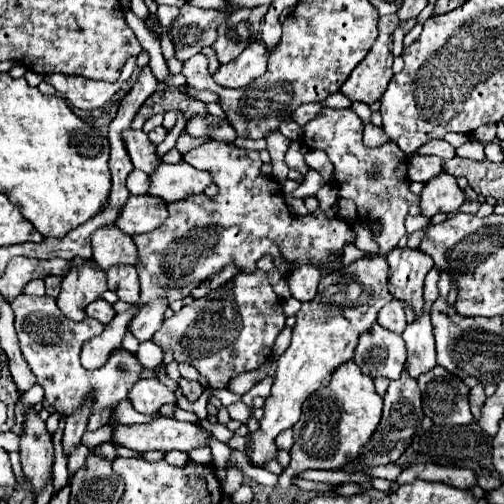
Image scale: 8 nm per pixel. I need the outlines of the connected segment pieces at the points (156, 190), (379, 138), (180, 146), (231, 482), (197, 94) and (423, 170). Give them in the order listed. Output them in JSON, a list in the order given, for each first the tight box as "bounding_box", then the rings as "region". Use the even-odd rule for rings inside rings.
[{"bounding_box":[148,161,214,203],"region":[[[186,161],[178,165],[162,163],[162,167],[158,167],[158,171],[150,175],[150,179],[152,185],[148,193],[162,197],[168,203],[184,201],[190,195],[200,195],[214,181],[210,171],[200,171]]]},{"bounding_box":[363,123,392,148],"region":[[[372,123],[364,125],[363,144],[368,148],[380,147],[388,141],[392,141],[384,132],[382,127]]]},{"bounding_box":[176,132,204,155],"region":[[[184,132],[178,138],[178,143],[176,143],[176,149],[178,149],[178,151],[180,151],[182,155],[184,155],[186,151],[190,151],[190,149],[198,147],[198,145],[200,145],[202,141],[204,141],[204,139],[192,139],[190,135]]]},{"bounding_box":[222,468,243,495],"region":[[[237,468],[227,469],[227,476],[224,479],[222,486],[224,491],[232,495],[236,490],[238,490],[243,485],[243,473]]]},{"bounding_box":[184,84,219,103],"region":[[[187,84],[184,85],[184,87],[187,90],[187,94],[189,97],[200,100],[204,103],[211,103],[211,102],[217,102],[219,103],[219,97],[215,93],[212,93],[211,91],[204,91],[204,90],[196,90]]]},{"bounding_box":[408,155,442,181],"region":[[[410,155],[408,157],[408,175],[410,181],[430,181],[442,173],[442,159],[432,155]]]}]

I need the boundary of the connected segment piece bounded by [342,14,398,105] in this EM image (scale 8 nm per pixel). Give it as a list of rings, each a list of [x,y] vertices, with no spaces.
[[[396,14],[380,17],[378,21],[378,39],[372,45],[372,51],[362,59],[362,63],[350,73],[350,79],[342,85],[342,93],[350,101],[372,103],[382,97],[390,79],[392,79],[392,33],[398,27]]]

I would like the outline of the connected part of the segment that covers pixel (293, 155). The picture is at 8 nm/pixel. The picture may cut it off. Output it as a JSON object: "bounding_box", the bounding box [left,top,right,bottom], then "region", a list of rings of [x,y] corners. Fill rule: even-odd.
{"bounding_box":[284,141,308,175],"region":[[[300,141],[292,143],[290,149],[286,151],[286,157],[284,157],[288,169],[296,169],[296,171],[300,171],[302,175],[306,175],[306,171],[308,171],[308,165],[306,165],[306,161],[304,161],[304,155],[306,155],[306,153],[308,153],[308,147],[306,147],[304,143],[300,143]]]}

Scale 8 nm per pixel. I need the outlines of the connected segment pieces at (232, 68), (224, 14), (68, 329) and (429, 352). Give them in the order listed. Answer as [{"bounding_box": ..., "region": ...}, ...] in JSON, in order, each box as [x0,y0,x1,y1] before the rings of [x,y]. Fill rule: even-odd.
[{"bounding_box":[212,43,268,87],"region":[[[250,43],[236,59],[222,63],[212,77],[224,87],[246,87],[266,71],[266,53],[268,51],[262,43]]]},{"bounding_box":[168,5,230,61],"region":[[[184,5],[178,19],[168,29],[170,41],[176,47],[176,57],[180,61],[186,61],[192,55],[200,53],[202,47],[214,43],[214,39],[218,39],[218,25],[224,23],[230,15],[230,11],[198,9]]]},{"bounding_box":[12,295,144,415],"region":[[[18,295],[12,301],[14,317],[16,317],[16,333],[20,341],[20,349],[24,359],[28,361],[30,369],[38,377],[38,385],[44,387],[44,401],[64,415],[72,415],[74,411],[82,409],[86,403],[86,397],[92,399],[92,411],[102,413],[106,409],[116,411],[122,399],[128,399],[128,393],[136,381],[140,381],[140,375],[144,367],[140,365],[138,357],[134,353],[128,353],[126,349],[116,349],[108,363],[96,371],[86,371],[80,365],[80,347],[86,339],[92,339],[94,335],[100,335],[104,331],[104,325],[94,319],[84,319],[80,323],[64,317],[58,311],[54,297],[36,297],[36,295]],[[118,365],[128,365],[128,375],[118,373]]]},{"bounding_box":[402,305,436,377],"region":[[[426,305],[420,317],[404,329],[402,339],[408,349],[408,373],[410,375],[418,377],[436,367],[434,325],[430,321],[430,305]]]}]

